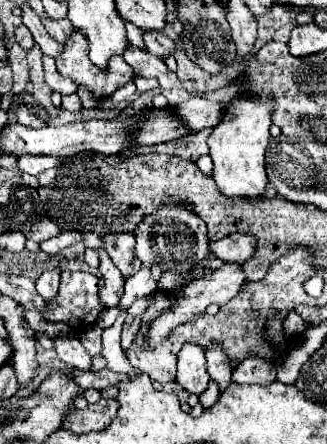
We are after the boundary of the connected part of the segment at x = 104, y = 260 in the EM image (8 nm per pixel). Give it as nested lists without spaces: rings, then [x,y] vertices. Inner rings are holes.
[[[100,246],[100,266],[98,266],[98,270],[102,272],[102,278],[104,278],[100,300],[102,300],[102,304],[106,304],[106,308],[116,306],[120,302],[122,292],[124,292],[124,278],[118,272],[118,268],[112,264],[104,246]]]

